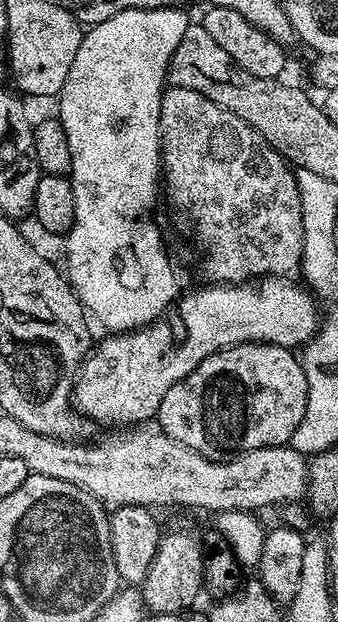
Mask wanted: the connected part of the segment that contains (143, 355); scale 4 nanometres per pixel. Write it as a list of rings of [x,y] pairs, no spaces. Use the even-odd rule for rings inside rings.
[[[263,277],[258,280],[259,287],[254,287],[254,282],[248,281],[245,283],[229,283],[226,285],[203,285],[200,291],[191,291],[187,296],[180,298],[177,303],[179,307],[179,319],[183,322],[183,340],[180,341],[176,347],[171,347],[171,331],[163,324],[163,321],[156,322],[154,325],[140,327],[137,331],[124,331],[122,333],[111,333],[103,339],[94,344],[93,350],[88,354],[87,358],[83,360],[81,366],[78,368],[75,383],[73,379],[73,403],[79,406],[79,411],[83,415],[88,415],[91,419],[96,419],[99,423],[131,423],[127,425],[143,425],[146,419],[154,420],[159,414],[159,406],[165,397],[165,393],[169,393],[169,389],[173,385],[180,383],[185,376],[193,373],[193,369],[197,369],[197,365],[201,365],[201,361],[210,355],[216,355],[217,352],[223,351],[226,347],[235,347],[238,343],[272,343],[278,347],[286,347],[288,349],[302,348],[318,331],[321,322],[320,308],[315,308],[317,303],[316,296],[312,294],[306,286],[298,287],[297,284],[291,283],[295,281],[288,281],[283,277]]]

